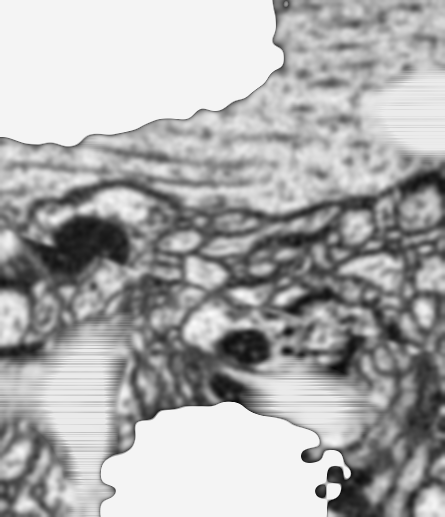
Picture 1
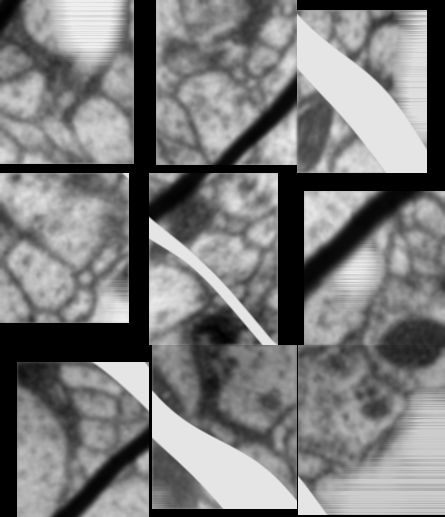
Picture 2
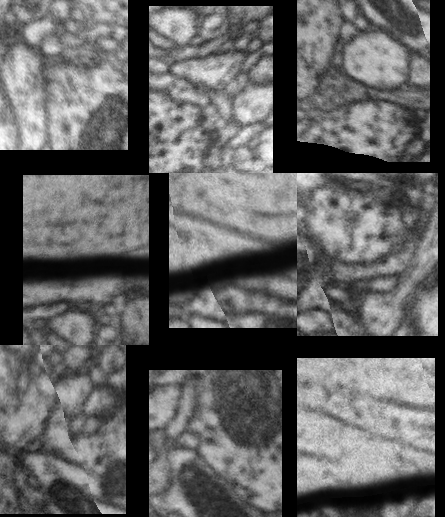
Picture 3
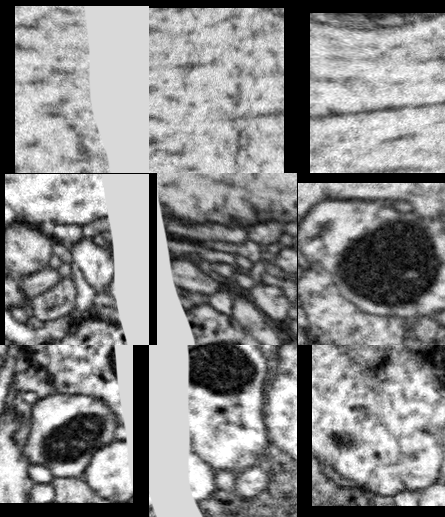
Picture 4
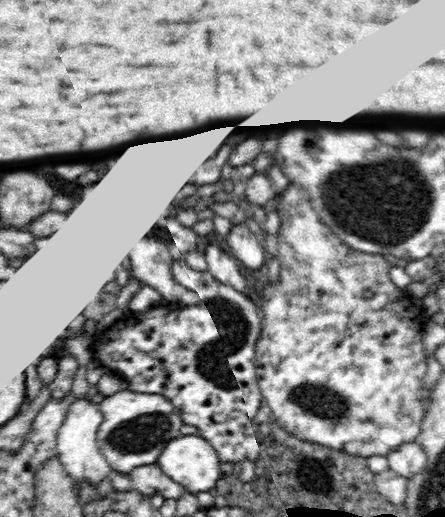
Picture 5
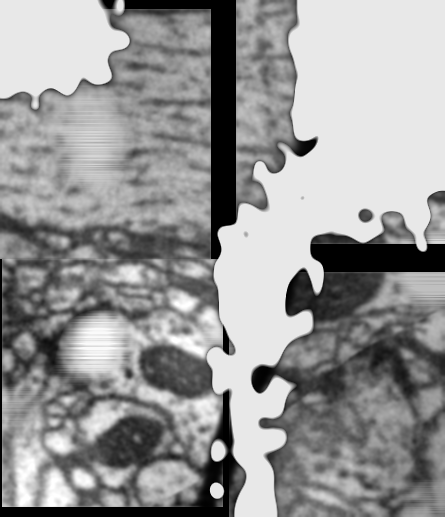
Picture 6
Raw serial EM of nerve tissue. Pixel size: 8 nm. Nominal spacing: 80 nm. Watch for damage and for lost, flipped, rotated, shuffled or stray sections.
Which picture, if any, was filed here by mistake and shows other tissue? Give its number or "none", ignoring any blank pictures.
2

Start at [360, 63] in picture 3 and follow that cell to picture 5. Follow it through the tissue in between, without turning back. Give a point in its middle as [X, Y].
[190, 460]

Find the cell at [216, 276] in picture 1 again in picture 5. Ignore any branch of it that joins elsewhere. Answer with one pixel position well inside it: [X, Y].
[248, 249]

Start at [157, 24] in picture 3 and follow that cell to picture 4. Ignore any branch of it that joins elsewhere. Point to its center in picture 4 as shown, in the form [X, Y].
[98, 268]

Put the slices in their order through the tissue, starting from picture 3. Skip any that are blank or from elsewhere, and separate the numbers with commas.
3, 1, 6, 4, 5

